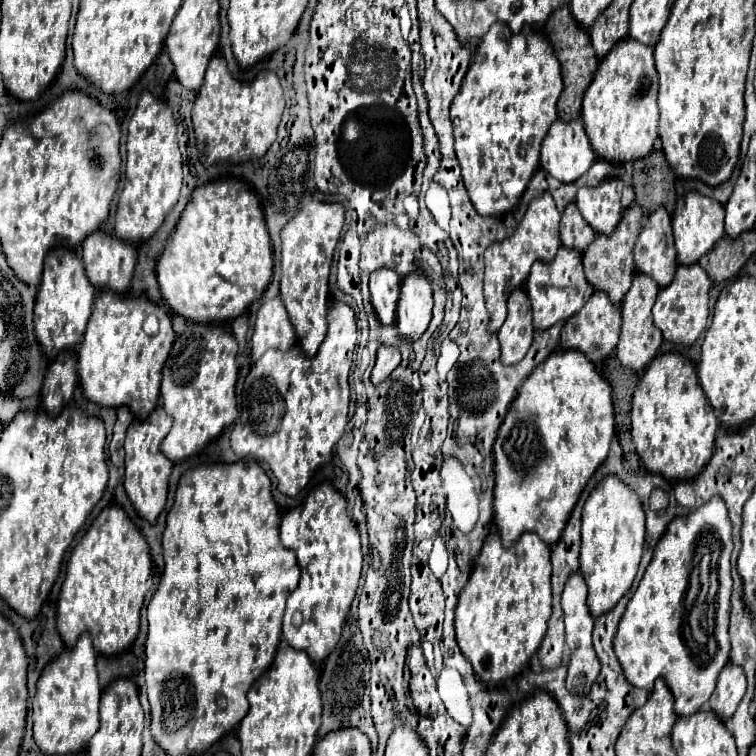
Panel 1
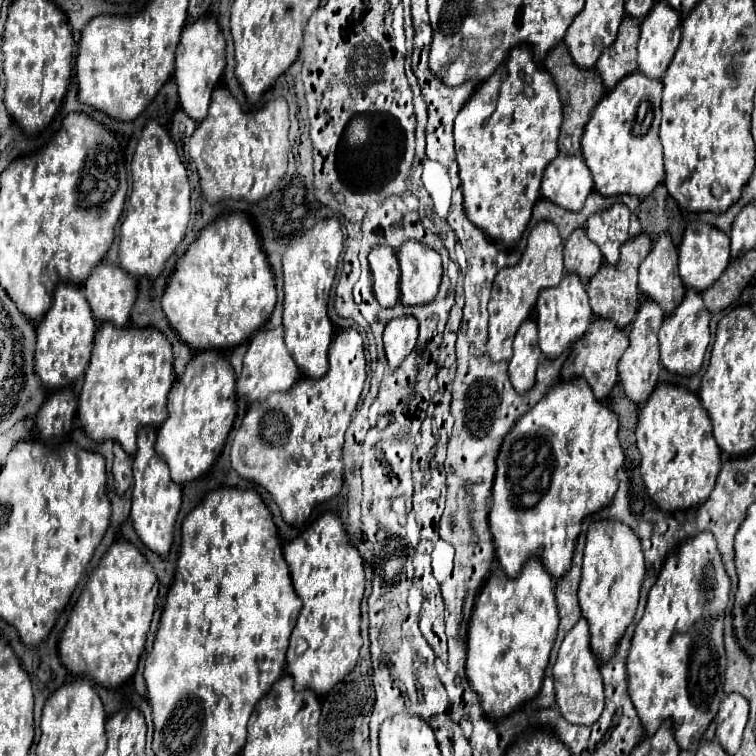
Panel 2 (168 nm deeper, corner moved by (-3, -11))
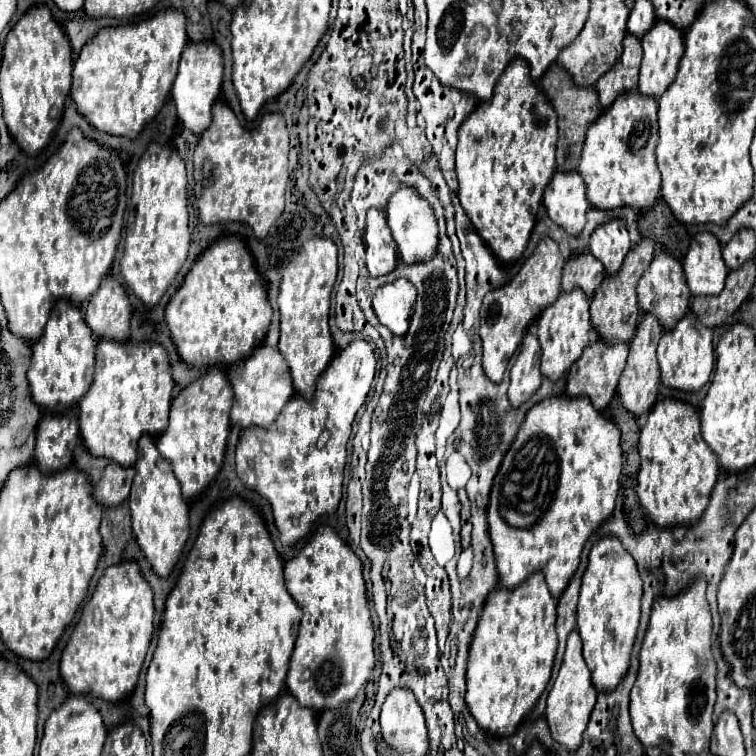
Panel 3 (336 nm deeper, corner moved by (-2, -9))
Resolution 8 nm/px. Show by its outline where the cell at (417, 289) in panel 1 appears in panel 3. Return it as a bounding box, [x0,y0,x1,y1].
[386,185,438,265]

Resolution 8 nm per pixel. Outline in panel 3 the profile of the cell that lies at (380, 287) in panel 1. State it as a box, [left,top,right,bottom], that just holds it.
[364,209,398,277]

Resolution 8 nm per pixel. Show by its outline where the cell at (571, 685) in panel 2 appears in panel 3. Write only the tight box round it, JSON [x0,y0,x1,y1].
[546,629,598,749]

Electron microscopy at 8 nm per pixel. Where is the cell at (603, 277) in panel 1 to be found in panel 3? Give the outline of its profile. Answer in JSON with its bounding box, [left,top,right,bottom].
[590,239,656,341]

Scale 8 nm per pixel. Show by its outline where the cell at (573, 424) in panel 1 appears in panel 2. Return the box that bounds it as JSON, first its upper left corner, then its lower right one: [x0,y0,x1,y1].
[489,379,623,579]

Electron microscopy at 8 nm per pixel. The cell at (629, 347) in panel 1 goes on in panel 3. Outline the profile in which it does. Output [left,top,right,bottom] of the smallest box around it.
[618,313,664,415]

